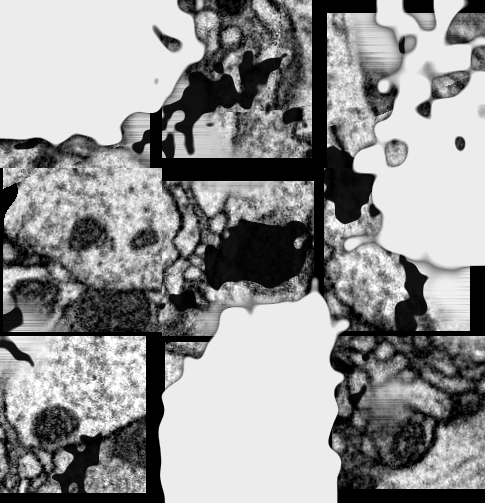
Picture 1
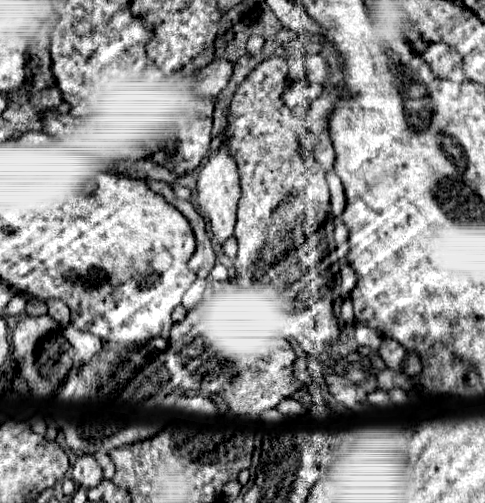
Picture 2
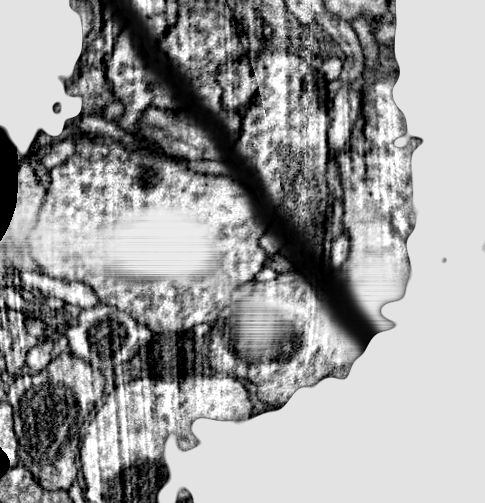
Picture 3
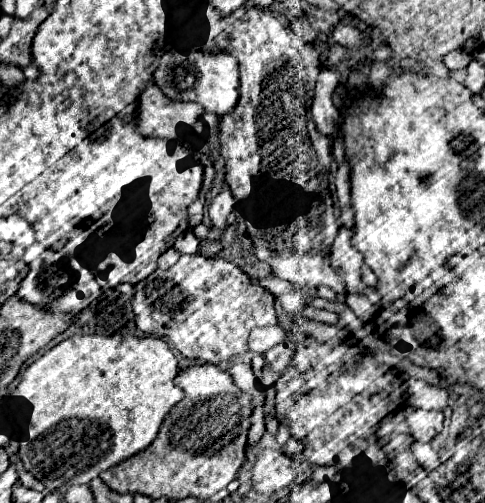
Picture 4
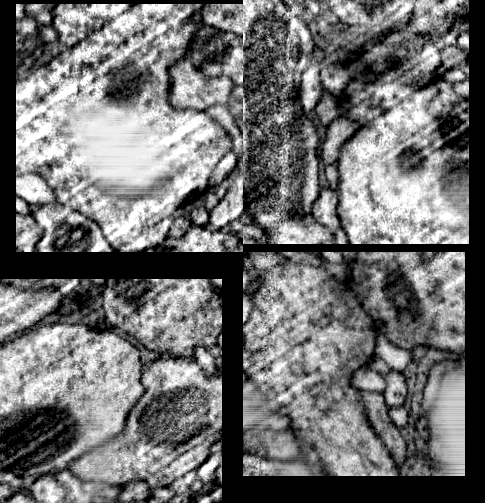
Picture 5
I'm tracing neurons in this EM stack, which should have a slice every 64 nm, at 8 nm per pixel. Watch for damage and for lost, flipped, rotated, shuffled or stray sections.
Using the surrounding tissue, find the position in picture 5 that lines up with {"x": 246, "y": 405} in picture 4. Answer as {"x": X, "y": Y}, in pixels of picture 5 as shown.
{"x": 212, "y": 404}

